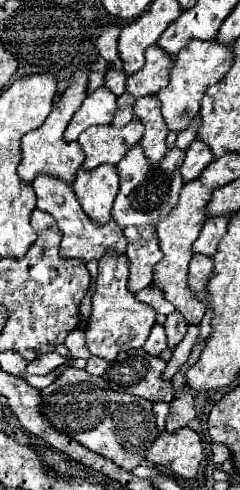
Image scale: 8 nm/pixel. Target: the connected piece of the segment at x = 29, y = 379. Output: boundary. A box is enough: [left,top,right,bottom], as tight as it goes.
[25,373,61,391]

